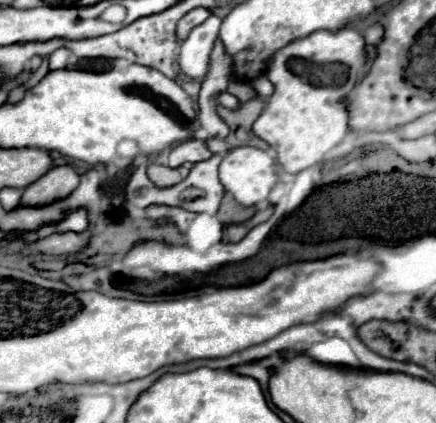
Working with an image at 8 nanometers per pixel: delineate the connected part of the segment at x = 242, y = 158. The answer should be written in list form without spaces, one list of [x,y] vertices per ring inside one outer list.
[[[234,148],[230,150],[222,164],[220,164],[220,184],[224,186],[224,192],[228,192],[230,196],[234,196],[234,200],[248,208],[248,206],[256,206],[258,202],[266,200],[270,190],[274,188],[274,184],[278,182],[278,162],[276,162],[276,154],[270,150],[260,150],[260,148]]]

